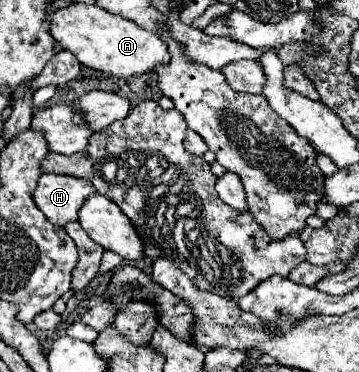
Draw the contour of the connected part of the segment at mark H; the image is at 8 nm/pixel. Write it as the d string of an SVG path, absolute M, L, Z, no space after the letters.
M42 174L32 198L54 226L66 226L66 222L78 220L82 202L94 192L94 186L90 186L90 182L84 178L66 174Z

